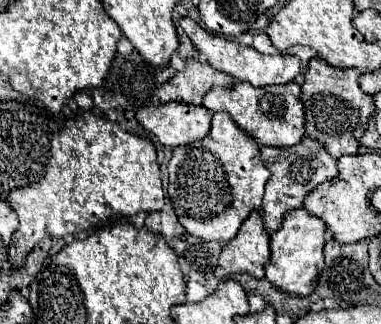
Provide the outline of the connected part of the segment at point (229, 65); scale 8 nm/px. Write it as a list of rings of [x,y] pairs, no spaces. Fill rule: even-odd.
[[[189,16],[179,20],[179,26],[185,30],[185,34],[191,38],[191,42],[195,44],[195,48],[207,58],[207,62],[221,72],[227,72],[231,76],[235,76],[237,80],[249,82],[253,86],[271,86],[271,84],[287,84],[291,80],[295,80],[301,74],[301,60],[297,56],[289,56],[289,54],[277,54],[277,56],[267,56],[257,52],[251,46],[239,44],[239,42],[231,42],[221,34],[209,32],[203,26],[199,26],[195,20],[191,20]]]

